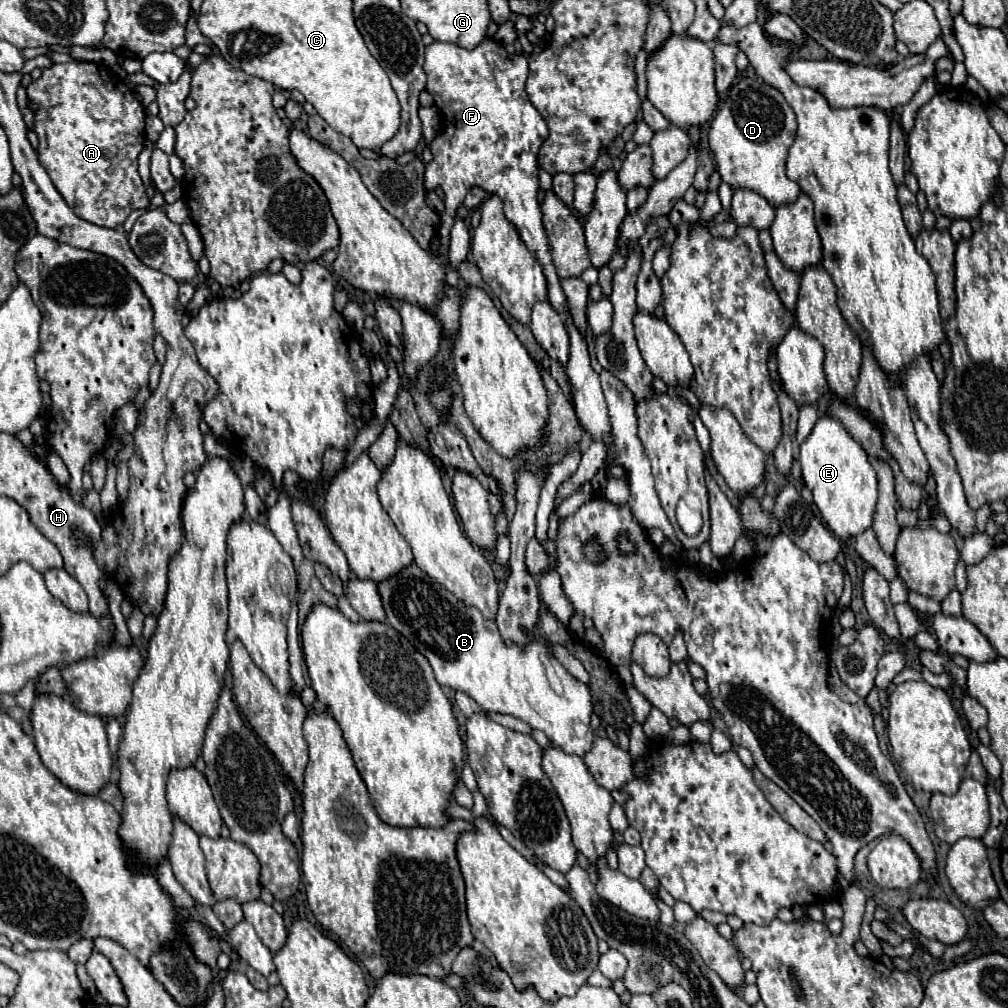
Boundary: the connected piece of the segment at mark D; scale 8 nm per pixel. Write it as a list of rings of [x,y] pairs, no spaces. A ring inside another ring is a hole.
[[[748,68],[740,76],[740,82],[736,82],[724,94],[722,104],[708,128],[708,146],[714,154],[714,162],[716,162],[718,170],[722,174],[722,182],[726,182],[730,188],[758,192],[776,208],[776,206],[782,206],[784,202],[794,202],[800,196],[800,186],[796,182],[788,180],[788,176],[784,172],[788,148],[792,146],[794,136],[796,136],[796,116],[794,116],[794,110],[790,108],[790,104],[784,100],[784,96],[774,86],[770,86],[762,78],[754,76],[752,70]]]

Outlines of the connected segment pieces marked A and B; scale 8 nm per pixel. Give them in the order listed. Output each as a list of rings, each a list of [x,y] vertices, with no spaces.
[[[72,60],[66,64],[52,64],[42,70],[42,76],[28,86],[28,100],[34,110],[34,130],[38,134],[38,160],[46,168],[50,180],[64,196],[68,206],[84,220],[118,228],[132,210],[146,208],[150,198],[138,174],[138,154],[146,142],[144,118],[146,112],[134,92],[104,64]]]
[[[416,564],[378,582],[378,592],[386,620],[430,660],[440,686],[466,692],[486,712],[510,714],[524,720],[532,728],[542,730],[552,744],[568,754],[584,756],[592,748],[590,690],[570,676],[542,642],[530,642],[524,648],[504,644],[496,622],[482,618],[476,608],[464,606]]]

